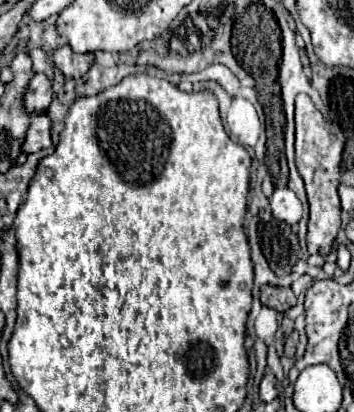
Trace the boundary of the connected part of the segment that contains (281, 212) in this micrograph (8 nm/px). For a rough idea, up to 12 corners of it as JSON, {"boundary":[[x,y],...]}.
{"boundary":[[287,186],[275,188],[271,210],[289,226],[301,218],[301,202]]}

